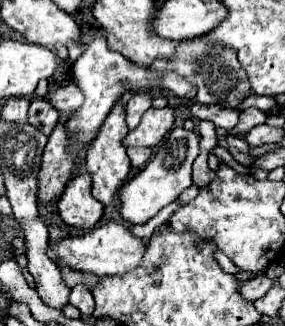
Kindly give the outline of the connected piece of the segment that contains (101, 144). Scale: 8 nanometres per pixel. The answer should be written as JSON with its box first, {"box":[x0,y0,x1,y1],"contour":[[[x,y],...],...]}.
{"box":[86,100,130,206],"contour":[[[118,100],[116,106],[106,116],[104,124],[100,126],[94,142],[86,150],[86,170],[92,176],[92,196],[96,200],[100,200],[104,206],[114,202],[118,190],[122,188],[122,184],[126,182],[128,172],[130,172],[130,158],[126,156],[126,148],[122,144],[126,134],[128,134],[128,126],[124,122],[124,102]]]}

